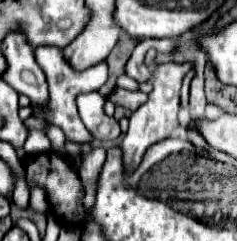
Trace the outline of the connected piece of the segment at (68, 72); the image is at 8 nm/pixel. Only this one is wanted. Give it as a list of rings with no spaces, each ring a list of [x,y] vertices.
[[[36,47],[36,61],[40,63],[42,71],[46,73],[48,79],[48,87],[50,87],[50,101],[46,107],[34,107],[34,115],[46,117],[48,121],[52,121],[54,125],[58,125],[64,131],[64,139],[66,143],[76,143],[76,145],[84,145],[84,147],[92,147],[94,137],[90,135],[90,131],[84,127],[78,109],[76,109],[76,95],[80,93],[88,93],[88,91],[98,91],[106,79],[108,79],[108,67],[106,63],[100,63],[96,67],[90,67],[86,71],[74,71],[62,57],[62,49],[58,47]]]

